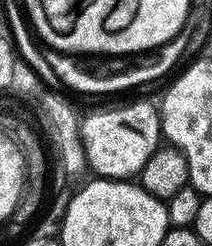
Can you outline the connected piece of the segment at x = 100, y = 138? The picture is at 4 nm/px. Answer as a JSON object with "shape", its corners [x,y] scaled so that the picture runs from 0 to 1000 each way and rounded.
{"shape":[[[604,419],[590,435],[434,451],[377,484],[377,569],[415,642],[420,683],[467,724],[618,732],[656,715],[689,654],[708,654],[741,598],[759,593],[764,537],[741,423]]]}

